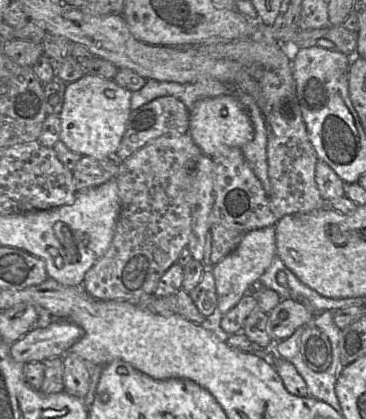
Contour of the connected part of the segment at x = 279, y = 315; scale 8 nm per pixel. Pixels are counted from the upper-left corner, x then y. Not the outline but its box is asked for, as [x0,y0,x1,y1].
[268,299,315,342]

